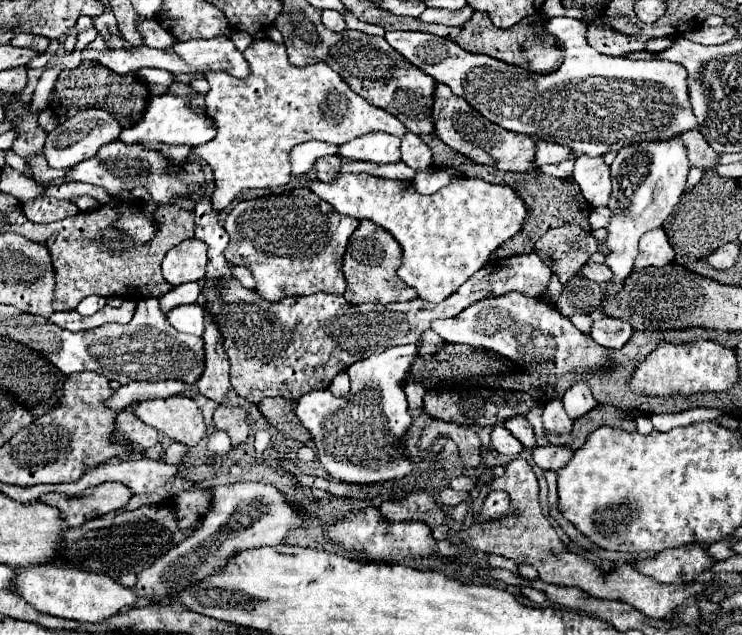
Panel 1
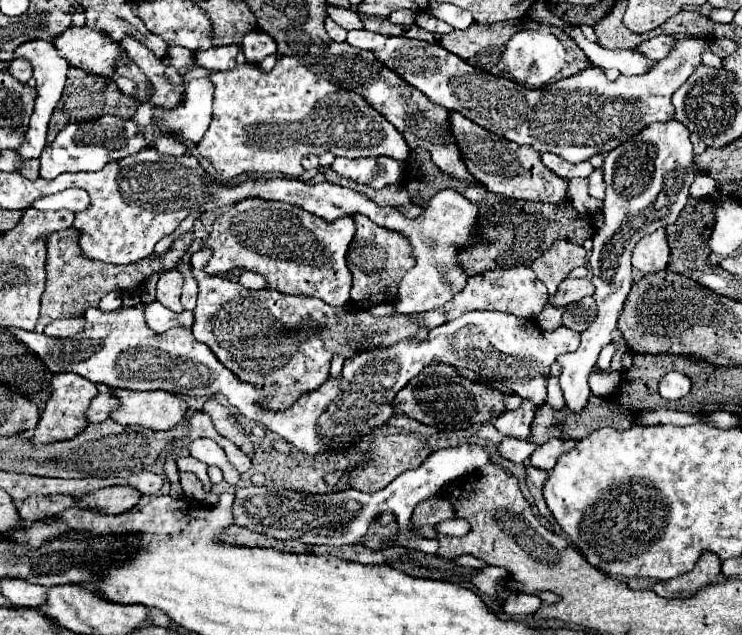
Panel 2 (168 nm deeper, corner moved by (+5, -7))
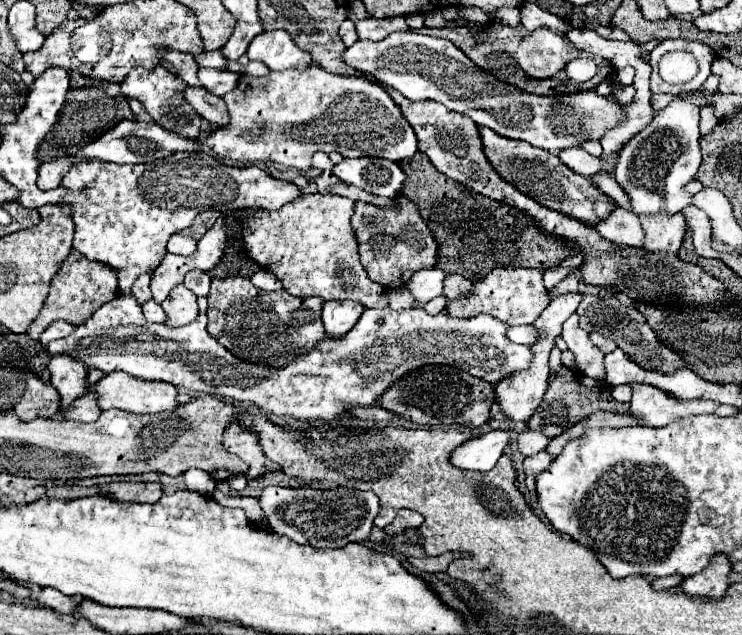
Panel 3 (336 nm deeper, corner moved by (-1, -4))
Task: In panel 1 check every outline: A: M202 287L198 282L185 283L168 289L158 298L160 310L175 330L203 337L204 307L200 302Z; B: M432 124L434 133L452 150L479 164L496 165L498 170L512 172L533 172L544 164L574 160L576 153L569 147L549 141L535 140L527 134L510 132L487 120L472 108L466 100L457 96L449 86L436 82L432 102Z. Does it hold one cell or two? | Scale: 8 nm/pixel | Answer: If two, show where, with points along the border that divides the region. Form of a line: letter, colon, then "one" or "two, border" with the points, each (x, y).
A: two, border (199, 302), (195, 301), (193, 303), (177, 305), (165, 314)
B: two, border (535, 140), (533, 162), (538, 167)

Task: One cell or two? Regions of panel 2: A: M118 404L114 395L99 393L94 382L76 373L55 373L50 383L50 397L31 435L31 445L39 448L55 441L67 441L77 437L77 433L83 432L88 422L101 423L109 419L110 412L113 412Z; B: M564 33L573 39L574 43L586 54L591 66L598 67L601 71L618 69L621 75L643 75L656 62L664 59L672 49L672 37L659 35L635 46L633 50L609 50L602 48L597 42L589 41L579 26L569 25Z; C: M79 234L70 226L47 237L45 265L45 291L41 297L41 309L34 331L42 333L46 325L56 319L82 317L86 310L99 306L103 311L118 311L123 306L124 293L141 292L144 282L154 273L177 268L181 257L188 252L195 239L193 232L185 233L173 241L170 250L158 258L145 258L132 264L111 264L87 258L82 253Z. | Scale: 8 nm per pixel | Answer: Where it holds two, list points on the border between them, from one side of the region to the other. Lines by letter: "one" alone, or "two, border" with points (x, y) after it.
A: two, border (98, 392), (91, 399), (84, 413), (89, 421)
B: two, border (632, 51), (637, 51), (650, 61), (655, 62)
C: two, border (123, 293), (119, 289), (110, 290), (99, 301), (99, 305)

